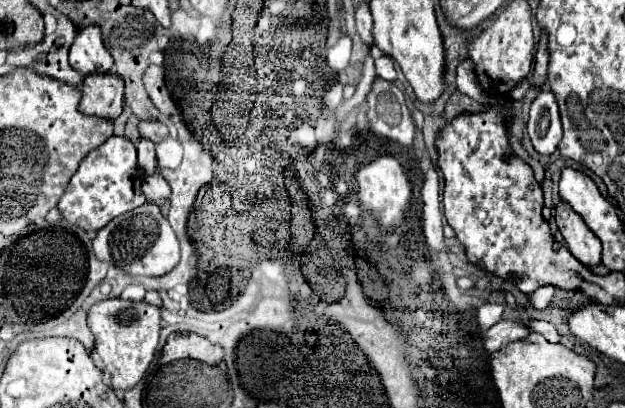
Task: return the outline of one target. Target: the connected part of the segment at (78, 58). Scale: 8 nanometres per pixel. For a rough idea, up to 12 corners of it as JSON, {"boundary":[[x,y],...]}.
{"boundary":[[98,25],[78,31],[70,65],[84,77],[112,69]]}

